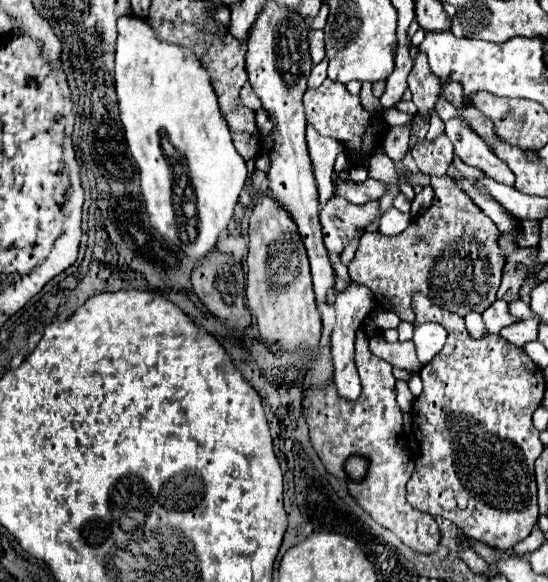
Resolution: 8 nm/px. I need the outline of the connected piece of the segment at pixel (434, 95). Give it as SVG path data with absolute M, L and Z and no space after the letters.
M418 52L414 68L412 68L410 76L408 76L408 88L414 94L412 102L418 108L418 116L422 116L422 120L430 120L430 114L434 112L434 104L438 102L440 82L430 72L428 60L426 60L426 56L422 52Z

